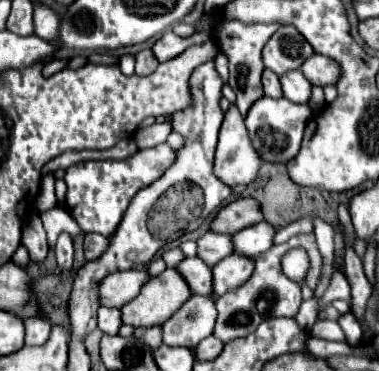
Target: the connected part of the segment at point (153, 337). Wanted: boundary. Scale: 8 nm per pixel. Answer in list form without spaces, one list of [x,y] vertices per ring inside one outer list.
[[[148,327],[148,329],[136,329],[136,335],[142,337],[152,349],[158,349],[162,345],[162,327]]]

